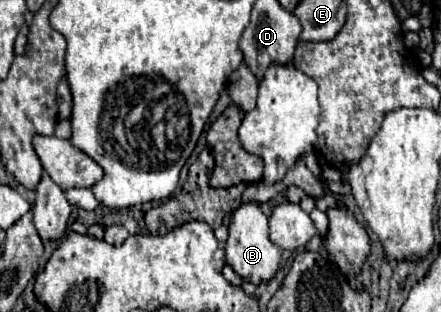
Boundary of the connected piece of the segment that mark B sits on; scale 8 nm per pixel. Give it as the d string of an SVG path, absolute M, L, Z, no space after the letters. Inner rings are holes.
M243 203L231 213L225 257L233 271L239 277L251 281L253 285L259 285L261 281L269 281L271 277L275 277L281 261L281 249L269 239L269 217L261 211L257 203Z

